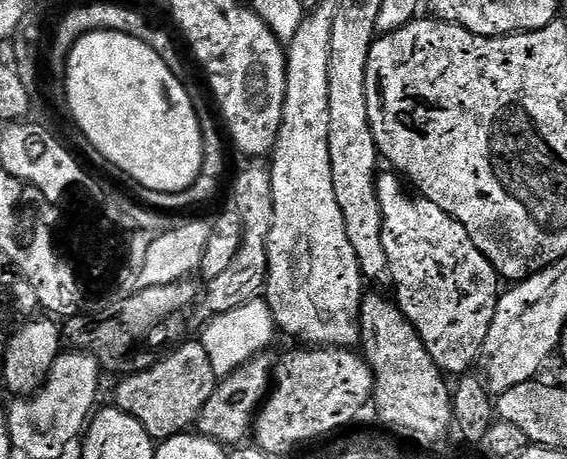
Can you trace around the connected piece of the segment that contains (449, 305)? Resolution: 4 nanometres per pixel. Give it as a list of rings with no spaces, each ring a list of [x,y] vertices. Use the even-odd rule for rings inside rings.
[[[382,172],[378,176],[377,198],[381,204],[381,234],[383,251],[387,251],[388,276],[393,277],[393,285],[397,288],[395,300],[405,318],[416,327],[426,351],[442,374],[468,374],[472,370],[469,368],[476,361],[478,364],[487,331],[491,331],[491,319],[495,319],[499,296],[497,272],[479,251],[479,247],[471,243],[471,235],[467,235],[463,223],[447,215],[443,207],[435,207],[435,203],[423,196],[408,197],[401,186],[402,178],[396,172],[388,172]]]

